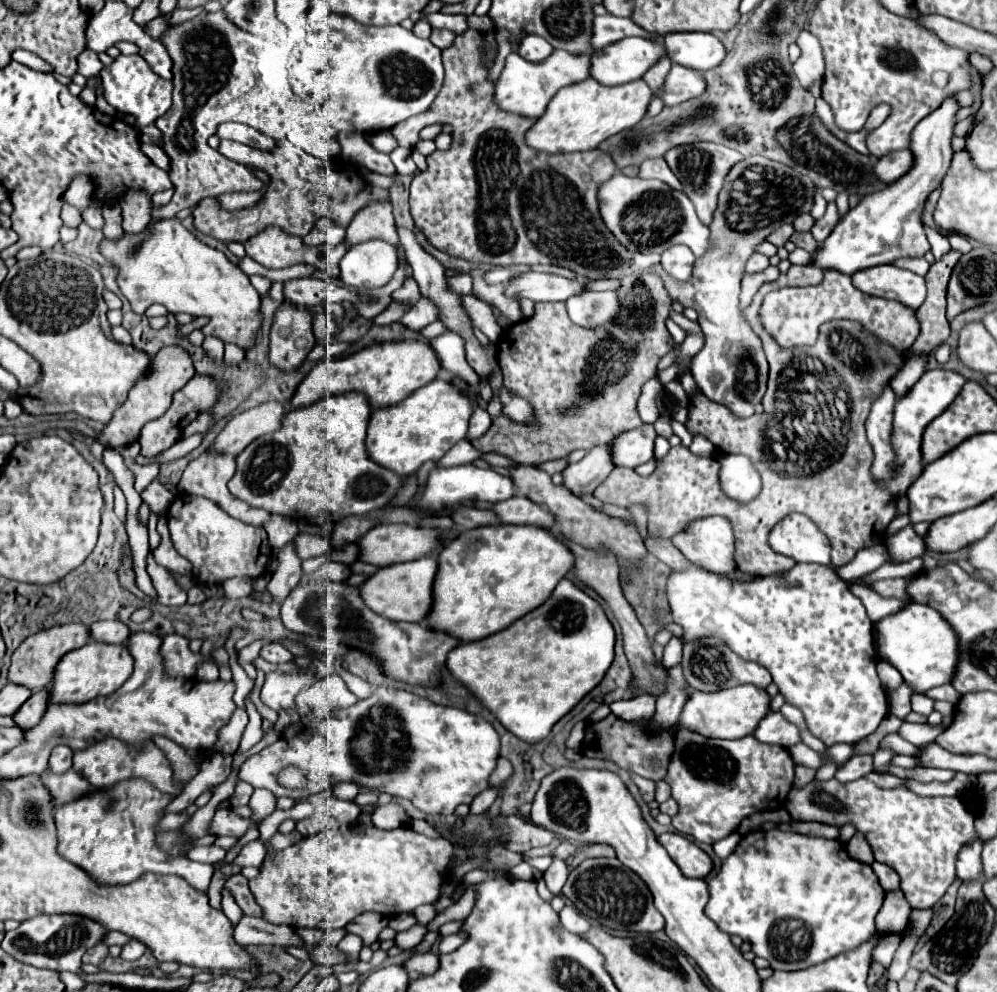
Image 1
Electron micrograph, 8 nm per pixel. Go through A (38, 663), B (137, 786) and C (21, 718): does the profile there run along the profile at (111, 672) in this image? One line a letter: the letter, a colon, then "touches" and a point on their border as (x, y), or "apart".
A: touches (62, 657)
B: apart
C: touches (51, 694)

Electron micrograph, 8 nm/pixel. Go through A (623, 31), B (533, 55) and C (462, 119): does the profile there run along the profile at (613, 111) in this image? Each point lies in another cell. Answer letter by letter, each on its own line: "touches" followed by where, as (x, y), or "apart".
A: apart
B: apart
C: touches (548, 151)

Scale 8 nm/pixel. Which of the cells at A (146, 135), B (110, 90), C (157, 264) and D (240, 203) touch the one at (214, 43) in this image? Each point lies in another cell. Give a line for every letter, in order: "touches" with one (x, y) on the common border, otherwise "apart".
A: touches (159, 131)
B: touches (170, 105)
C: touches (162, 219)
D: touches (238, 192)

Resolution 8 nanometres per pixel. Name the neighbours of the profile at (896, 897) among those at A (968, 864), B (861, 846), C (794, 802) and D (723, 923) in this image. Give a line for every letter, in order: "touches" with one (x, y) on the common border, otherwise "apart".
A: apart
B: apart
C: touches (905, 898)
D: touches (878, 911)

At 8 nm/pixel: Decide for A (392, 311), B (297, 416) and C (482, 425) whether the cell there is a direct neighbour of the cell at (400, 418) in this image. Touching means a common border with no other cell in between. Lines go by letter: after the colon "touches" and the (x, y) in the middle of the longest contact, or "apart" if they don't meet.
A: apart
B: touches (373, 459)
C: touches (469, 420)

